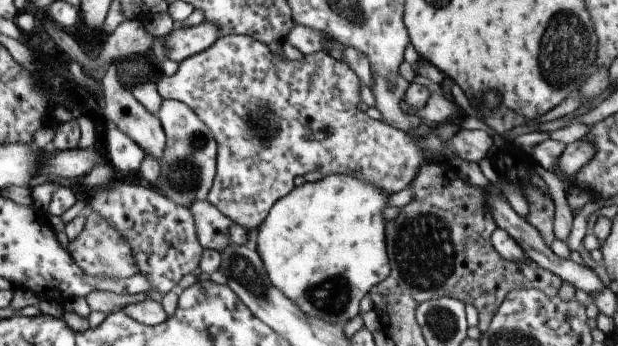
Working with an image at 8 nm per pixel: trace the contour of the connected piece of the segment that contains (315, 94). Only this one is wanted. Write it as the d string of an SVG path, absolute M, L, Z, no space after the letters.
M227 35L226 37L220 37L213 46L210 46L210 49L190 56L179 65L178 72L172 77L166 77L163 74L159 74L157 78L158 92L160 92L164 99L175 99L186 104L210 130L217 145L217 166L213 188L209 191L206 200L221 214L224 214L235 224L245 227L246 229L254 229L262 225L262 222L269 214L270 208L272 208L279 199L287 196L295 188L294 178L296 178L296 176L301 175L304 177L305 174L314 171L320 171L324 177L327 175L353 175L355 178L370 182L376 187L383 189L386 193L393 195L410 185L414 181L418 170L421 170L423 165L454 158L461 158L462 160L479 164L488 156L488 152L494 144L494 139L488 132L484 130L464 130L463 128L460 128L455 133L455 136L452 136L446 141L441 139L436 133L431 133L426 137L411 137L406 131L382 123L374 116L374 113L361 112L358 109L358 104L361 102L359 94L361 84L358 76L356 76L345 63L335 60L326 51L319 51L312 55L306 55L301 62L288 60L286 57L282 60L275 55L273 56L265 43L253 40L250 36Z

